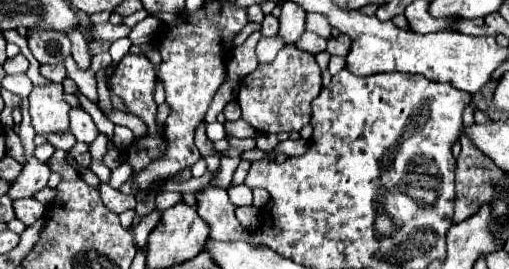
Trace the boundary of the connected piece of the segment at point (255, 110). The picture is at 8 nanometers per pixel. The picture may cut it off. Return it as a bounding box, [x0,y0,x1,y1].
[237,47,321,133]

